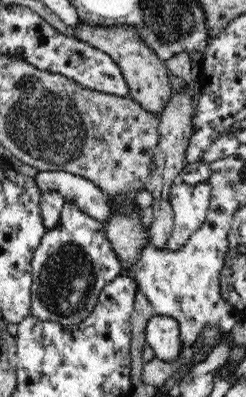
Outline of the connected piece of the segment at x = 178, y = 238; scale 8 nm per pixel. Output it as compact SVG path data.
M203 180L197 184L173 184L168 203L174 212L174 227L167 242L167 249L181 250L189 238L203 226L211 203L211 183Z

